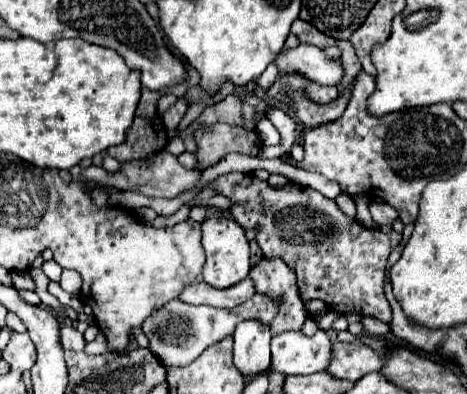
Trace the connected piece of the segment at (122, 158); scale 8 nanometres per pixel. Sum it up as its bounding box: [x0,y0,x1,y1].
[107,88,167,162]

